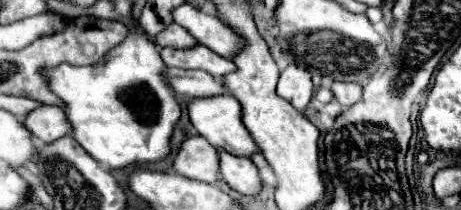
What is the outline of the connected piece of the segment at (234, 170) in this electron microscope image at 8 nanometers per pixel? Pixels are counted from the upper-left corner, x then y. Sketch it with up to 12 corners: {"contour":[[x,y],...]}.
{"contour":[[220,150],[220,174],[240,194],[258,194],[250,158]]}

